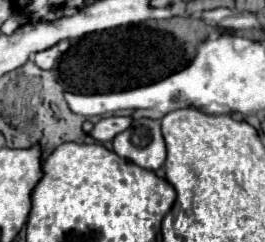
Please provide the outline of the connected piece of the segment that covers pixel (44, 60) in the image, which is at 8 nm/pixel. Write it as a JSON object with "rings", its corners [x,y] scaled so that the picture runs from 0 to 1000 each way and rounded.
{"rings":[[[242,165],[208,182],[200,198],[177,198],[177,207],[155,207],[155,215],[140,215],[132,231],[125,231],[125,248],[132,248],[132,264],[147,273],[147,281],[162,281],[162,289],[185,289],[185,281],[208,281],[219,248],[234,231],[242,215],[249,215],[268,190],[275,165]]]}

